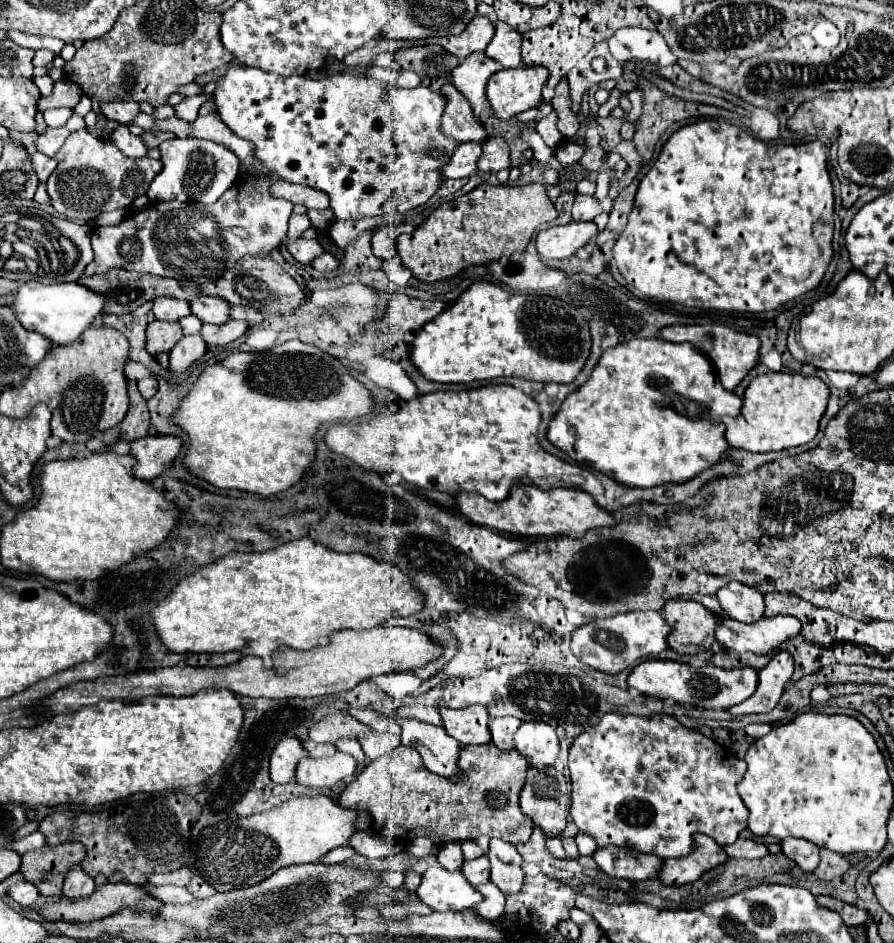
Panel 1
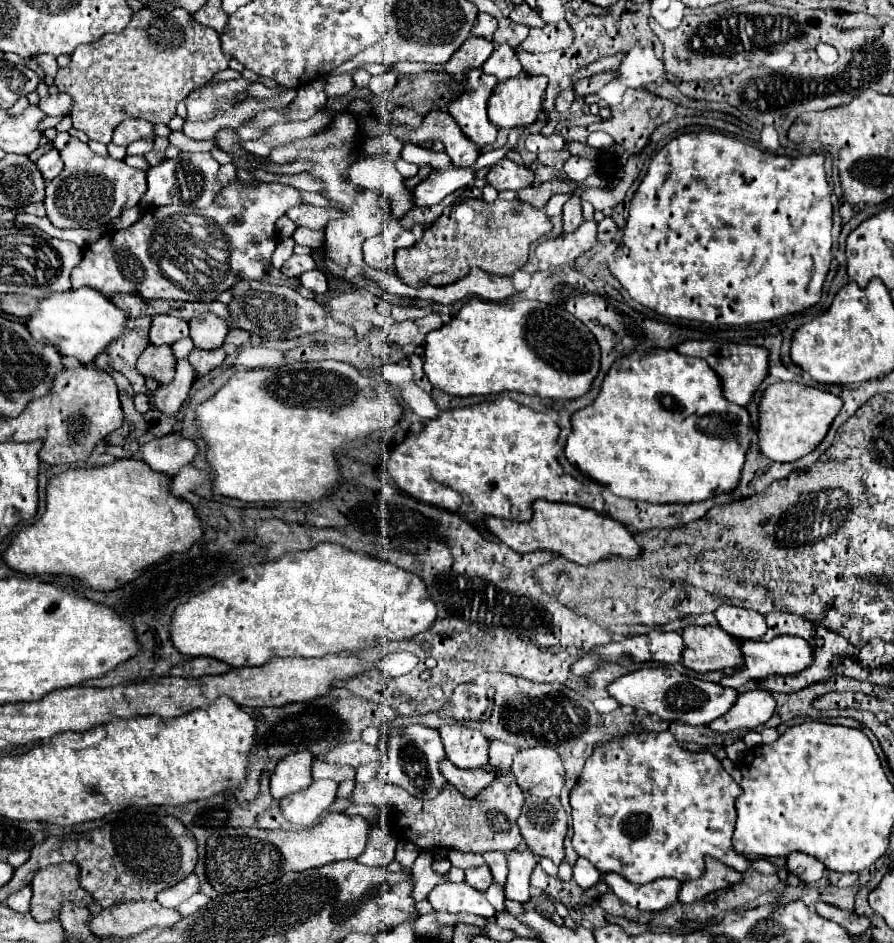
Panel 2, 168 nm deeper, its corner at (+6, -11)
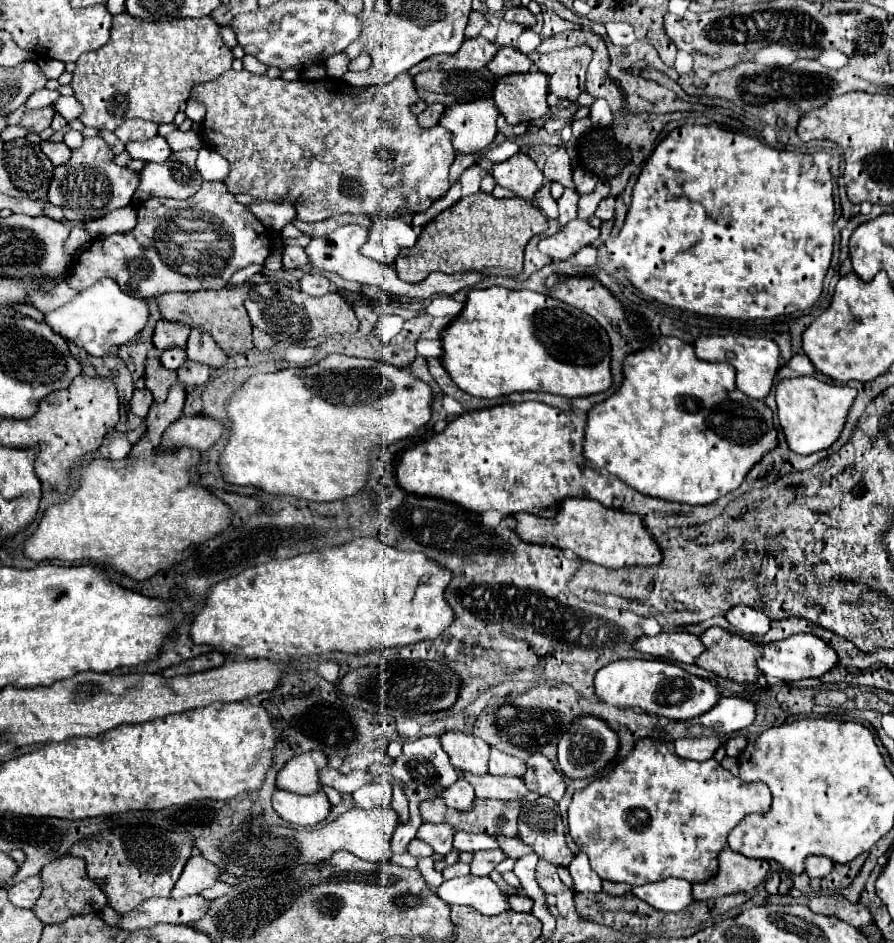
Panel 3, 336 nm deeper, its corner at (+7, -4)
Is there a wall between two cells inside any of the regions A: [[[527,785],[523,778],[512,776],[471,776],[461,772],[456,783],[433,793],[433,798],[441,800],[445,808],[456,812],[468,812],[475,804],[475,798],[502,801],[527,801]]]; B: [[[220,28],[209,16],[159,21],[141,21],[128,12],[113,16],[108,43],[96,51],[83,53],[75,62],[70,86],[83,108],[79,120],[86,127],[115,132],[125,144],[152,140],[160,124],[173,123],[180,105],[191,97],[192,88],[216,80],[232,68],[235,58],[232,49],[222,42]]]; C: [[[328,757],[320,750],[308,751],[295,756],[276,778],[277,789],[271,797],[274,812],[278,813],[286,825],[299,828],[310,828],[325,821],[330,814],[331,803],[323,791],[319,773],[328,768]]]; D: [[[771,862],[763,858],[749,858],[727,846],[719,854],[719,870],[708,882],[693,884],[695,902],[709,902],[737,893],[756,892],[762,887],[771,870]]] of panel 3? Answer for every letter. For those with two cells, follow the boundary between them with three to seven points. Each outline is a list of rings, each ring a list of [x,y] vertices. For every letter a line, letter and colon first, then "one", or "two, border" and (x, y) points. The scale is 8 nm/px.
A: two, border (460, 775), (471, 786), (476, 797)
B: two, border (159, 125), (152, 120), (133, 117), (124, 120), (115, 131)
C: two, border (277, 788), (304, 795), (310, 795), (313, 792), (322, 790)
D: one

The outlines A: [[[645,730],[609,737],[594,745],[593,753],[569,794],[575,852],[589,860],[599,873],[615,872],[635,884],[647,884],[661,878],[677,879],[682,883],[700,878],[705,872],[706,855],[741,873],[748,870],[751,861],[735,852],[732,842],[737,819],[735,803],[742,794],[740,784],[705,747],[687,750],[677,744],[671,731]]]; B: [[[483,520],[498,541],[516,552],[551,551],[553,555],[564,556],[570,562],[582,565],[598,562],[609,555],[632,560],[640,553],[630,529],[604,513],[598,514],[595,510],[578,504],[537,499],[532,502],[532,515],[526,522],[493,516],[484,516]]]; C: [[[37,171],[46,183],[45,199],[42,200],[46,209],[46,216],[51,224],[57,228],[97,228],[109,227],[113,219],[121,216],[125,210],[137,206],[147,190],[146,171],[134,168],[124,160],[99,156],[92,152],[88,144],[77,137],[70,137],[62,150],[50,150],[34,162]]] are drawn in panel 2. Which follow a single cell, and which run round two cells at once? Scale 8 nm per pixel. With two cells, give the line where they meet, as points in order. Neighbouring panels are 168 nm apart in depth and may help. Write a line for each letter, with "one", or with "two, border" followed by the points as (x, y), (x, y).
A: one
B: one
C: two, border (60, 151), (62, 168), (58, 174), (47, 182)

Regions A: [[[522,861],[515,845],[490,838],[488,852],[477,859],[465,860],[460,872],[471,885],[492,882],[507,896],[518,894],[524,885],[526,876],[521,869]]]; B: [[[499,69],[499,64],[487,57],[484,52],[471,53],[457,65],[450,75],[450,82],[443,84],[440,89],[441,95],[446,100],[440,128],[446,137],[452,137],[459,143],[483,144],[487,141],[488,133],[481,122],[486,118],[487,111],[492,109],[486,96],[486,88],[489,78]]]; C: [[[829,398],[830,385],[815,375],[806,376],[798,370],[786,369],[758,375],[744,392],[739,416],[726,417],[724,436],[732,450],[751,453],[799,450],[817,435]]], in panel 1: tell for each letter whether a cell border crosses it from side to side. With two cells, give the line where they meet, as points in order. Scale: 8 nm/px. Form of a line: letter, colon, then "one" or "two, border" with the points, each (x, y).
A: two, border (487, 853), (489, 867), (490, 881)
B: two, border (449, 82), (466, 98), (473, 114), (480, 121)
C: one

